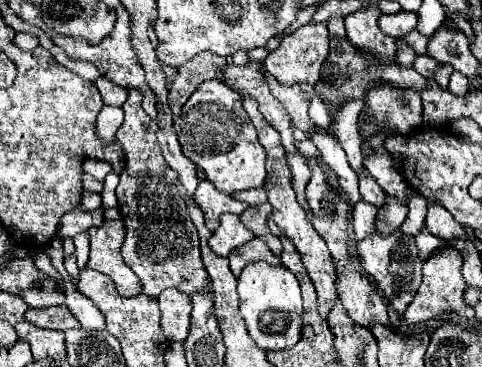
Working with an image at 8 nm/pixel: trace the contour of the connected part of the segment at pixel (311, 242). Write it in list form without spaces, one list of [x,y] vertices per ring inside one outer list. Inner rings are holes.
[[[243,97],[243,109],[247,111],[251,123],[255,125],[257,129],[257,135],[259,135],[259,143],[265,147],[265,153],[267,153],[267,161],[265,161],[265,167],[267,167],[267,179],[265,179],[265,191],[267,191],[267,197],[269,197],[269,203],[273,205],[273,213],[269,215],[269,229],[273,235],[285,235],[289,237],[297,251],[301,253],[301,261],[315,285],[315,291],[317,291],[317,301],[319,301],[319,313],[323,315],[323,319],[327,317],[327,313],[331,311],[331,301],[337,297],[337,289],[335,289],[335,265],[333,265],[333,259],[327,251],[327,245],[325,241],[317,235],[317,231],[313,229],[313,225],[309,223],[309,217],[307,217],[307,211],[303,209],[303,205],[297,201],[297,193],[293,189],[293,175],[291,175],[291,169],[289,169],[289,163],[287,163],[287,157],[285,157],[285,149],[281,145],[281,135],[279,131],[275,131],[273,127],[269,127],[269,123],[265,121],[263,115],[259,115],[259,109],[257,109],[257,103],[255,99],[249,99],[249,97]]]

